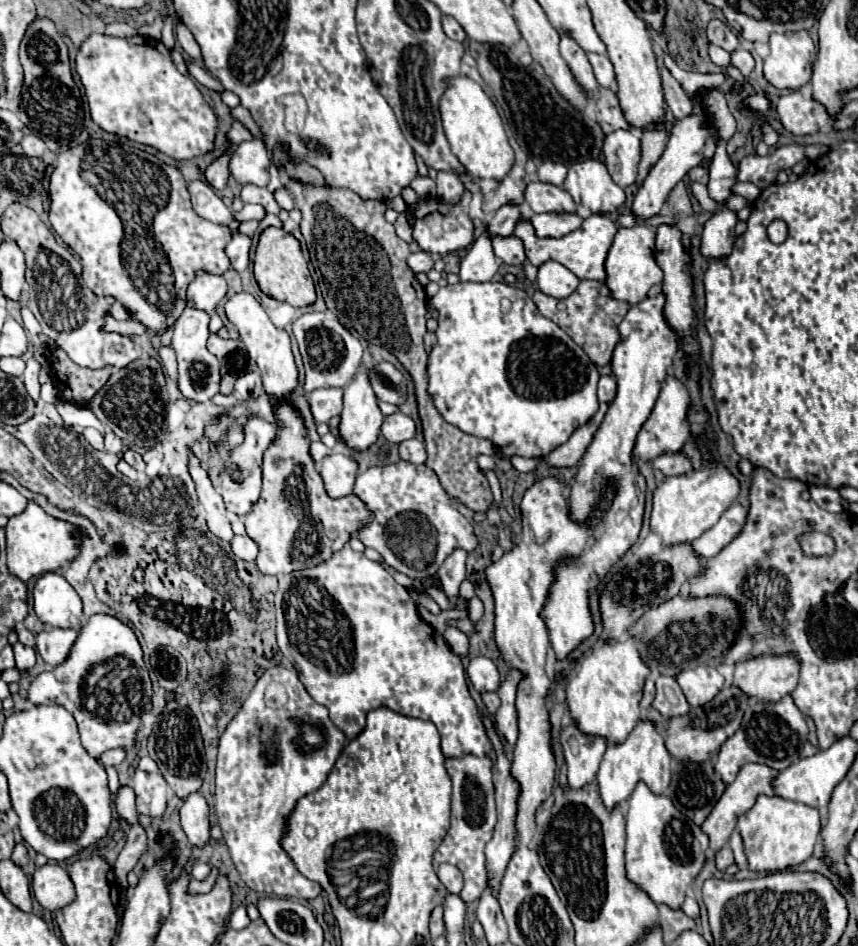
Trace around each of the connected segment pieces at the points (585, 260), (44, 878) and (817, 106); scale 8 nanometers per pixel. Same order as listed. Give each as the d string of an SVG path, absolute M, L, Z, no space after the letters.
M591 215L591 217L587 217L581 223L579 229L575 229L569 235L559 237L559 239L537 237L529 219L521 219L519 227L515 227L515 231L513 231L513 235L523 241L527 259L535 267L539 267L539 265L543 265L547 261L557 261L563 267L567 267L571 273L575 273L579 279L593 279L593 281L603 281L605 279L605 267L603 267L603 263L605 263L605 257L607 257L607 251L609 251L609 247L613 243L615 233L617 233L615 223L609 221L603 215Z
M57 863L37 867L33 875L33 895L43 909L57 911L75 899L75 887L67 871Z
M789 93L775 105L779 121L793 135L813 135L831 121L827 107L815 99L805 99L801 93Z

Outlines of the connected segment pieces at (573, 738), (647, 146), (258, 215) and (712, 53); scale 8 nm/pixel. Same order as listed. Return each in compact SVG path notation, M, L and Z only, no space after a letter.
M573 723L565 725L561 731L561 745L567 761L567 777L571 789L581 789L595 781L599 763L607 749L605 739L587 737L577 731Z
M663 125L643 131L643 137L641 137L641 163L639 163L639 175L637 175L637 181L635 181L637 187L641 187L643 177L651 171L655 161L659 161L663 149L665 149L665 143L667 143L667 131L665 131Z
M245 205L237 215L235 219L241 223L241 221L249 221L249 219L263 219L265 217L265 209L261 205Z
M711 45L709 47L709 57L711 57L711 61L715 63L715 65L721 65L721 67L727 67L727 63L729 63L729 53L727 51L723 51L721 47L715 47L715 45Z

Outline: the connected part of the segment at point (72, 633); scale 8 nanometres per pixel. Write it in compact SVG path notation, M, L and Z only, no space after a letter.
M23 625L15 627L19 633L19 641L23 645L33 647L41 659L49 665L59 665L65 661L73 641L77 639L77 631L75 629L59 629L59 627L47 627L39 633L33 633L29 629L25 629Z

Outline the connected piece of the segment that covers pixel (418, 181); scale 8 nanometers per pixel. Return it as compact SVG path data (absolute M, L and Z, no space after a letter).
M415 177L409 185L421 199L433 199L435 197L435 181L431 177Z

